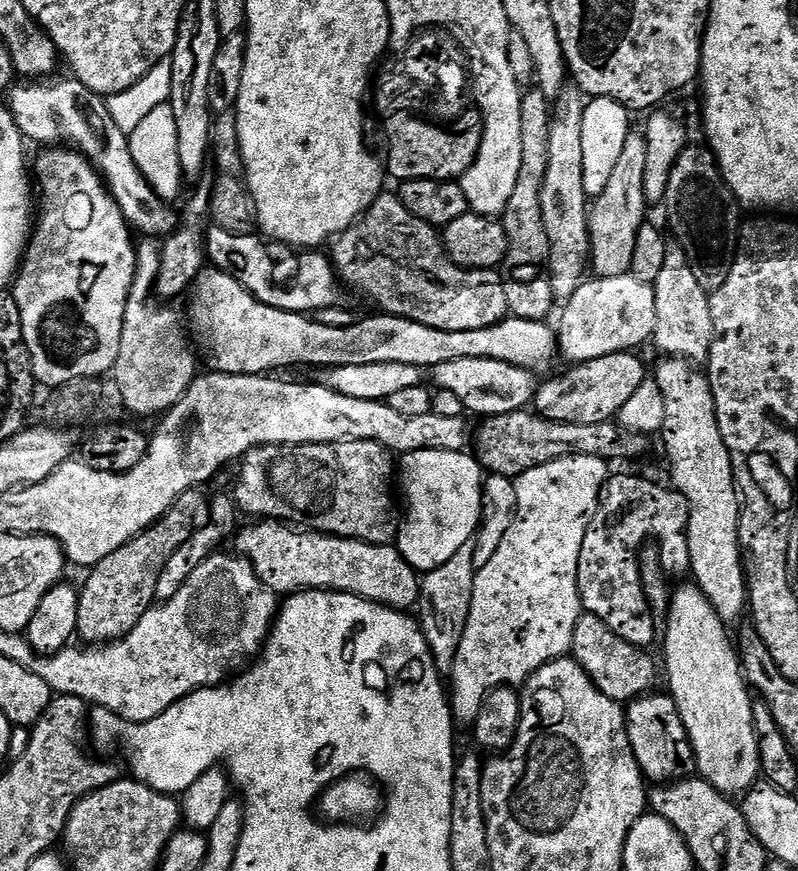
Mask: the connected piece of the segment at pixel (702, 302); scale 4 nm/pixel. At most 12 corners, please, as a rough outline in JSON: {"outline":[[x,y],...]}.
{"outline":[[678,246],[656,289],[654,344],[700,366],[712,345],[710,295]]}

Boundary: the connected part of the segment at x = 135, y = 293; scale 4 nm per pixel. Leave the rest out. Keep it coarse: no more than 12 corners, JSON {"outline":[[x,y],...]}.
{"outline":[[136,244],[114,369],[121,402],[159,417],[198,375],[186,324],[153,299],[160,244]]}

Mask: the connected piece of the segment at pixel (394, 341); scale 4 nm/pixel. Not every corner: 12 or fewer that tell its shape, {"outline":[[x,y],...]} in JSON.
{"outline":[[211,266],[186,324],[211,371],[486,358],[539,374],[539,320],[434,330],[404,316],[319,324]]}

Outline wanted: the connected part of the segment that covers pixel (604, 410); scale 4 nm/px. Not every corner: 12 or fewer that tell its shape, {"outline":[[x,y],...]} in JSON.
{"outline":[[635,353],[573,365],[539,385],[558,423],[615,419],[648,378]]}

